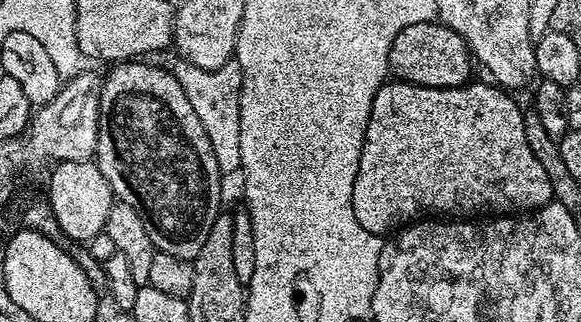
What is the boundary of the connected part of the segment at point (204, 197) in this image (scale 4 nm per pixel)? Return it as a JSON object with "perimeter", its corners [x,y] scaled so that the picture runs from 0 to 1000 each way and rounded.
{"perimeter":[[[201,193],[174,248],[174,363],[167,394],[164,506],[191,578],[203,624],[231,643],[251,696],[269,780],[336,789],[356,752],[356,714],[382,655],[380,559],[384,537],[370,469],[336,354],[336,339],[291,211],[269,211],[256,193]]]}

